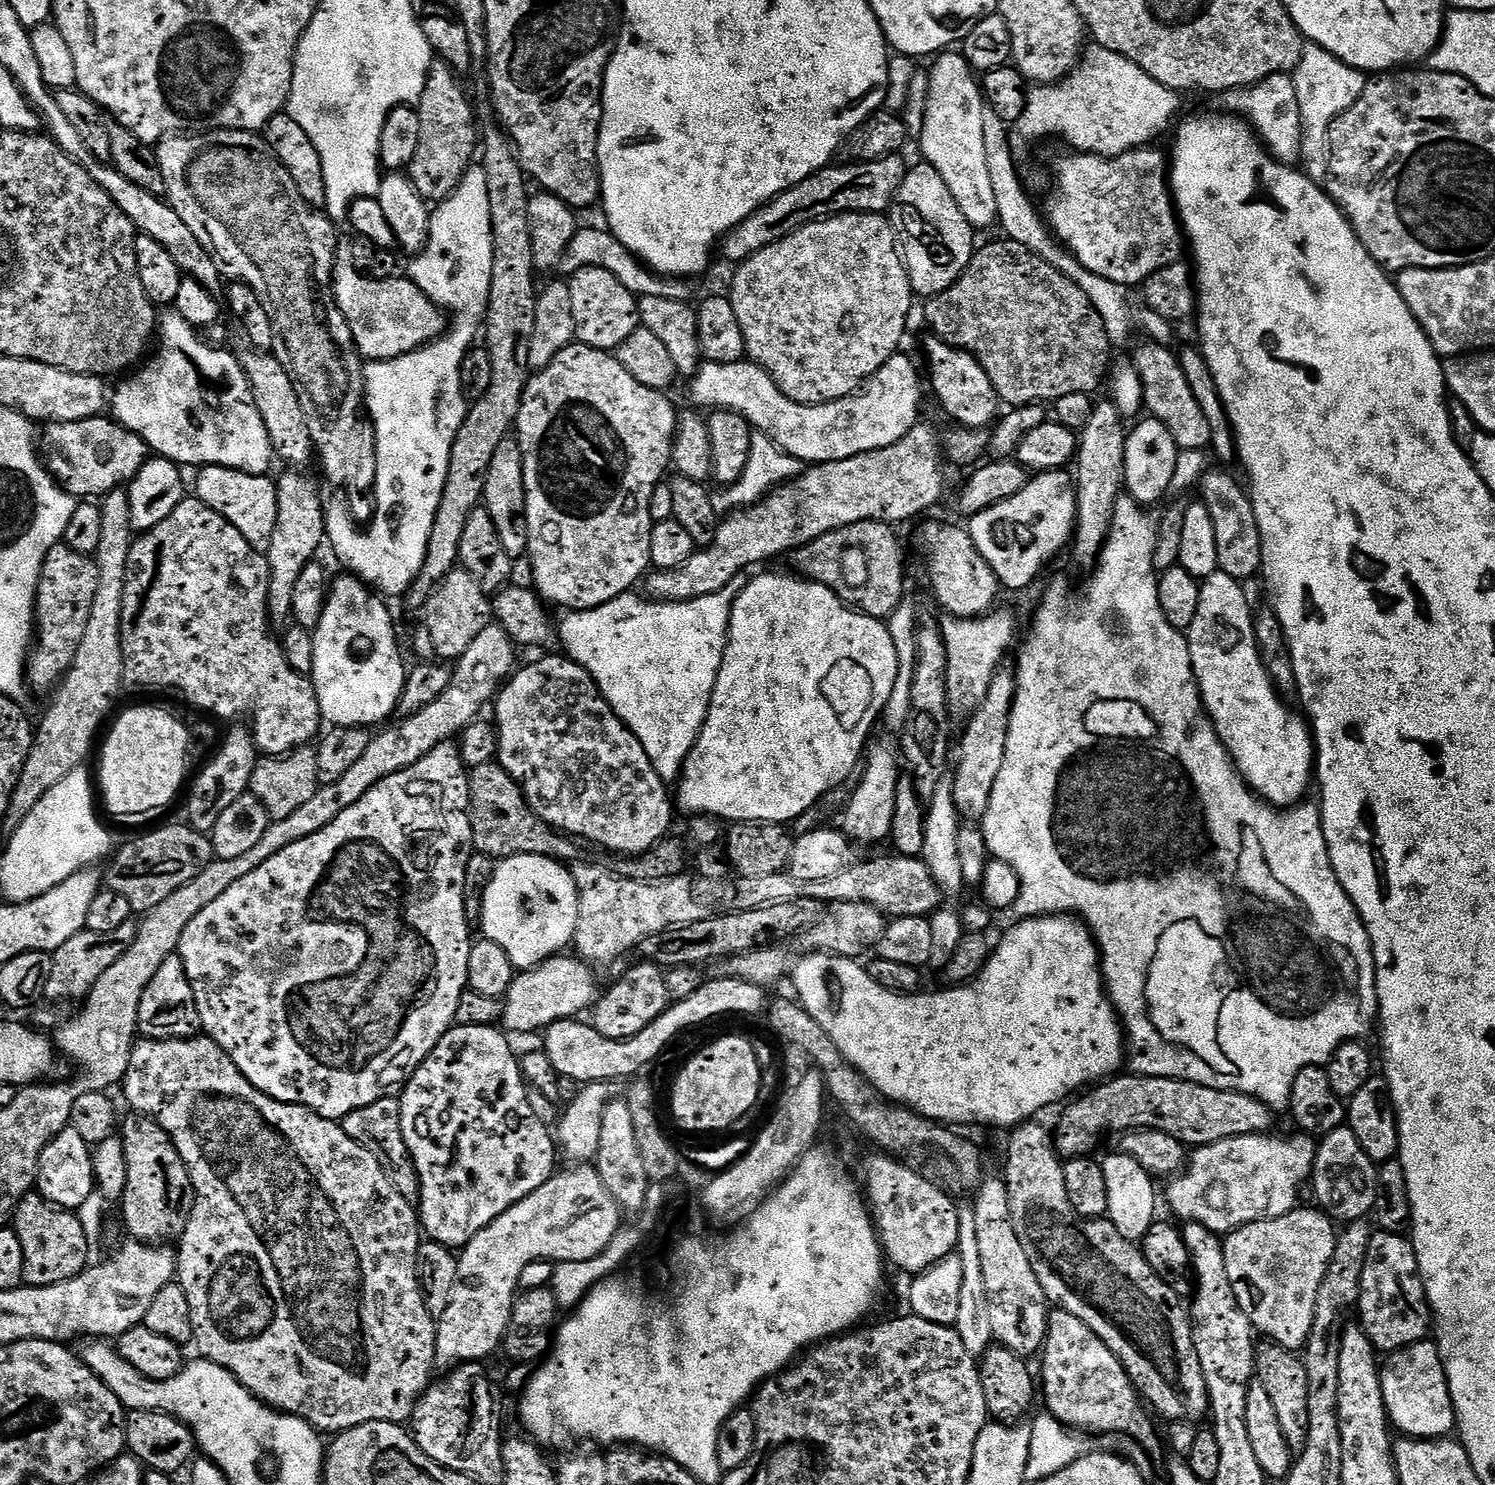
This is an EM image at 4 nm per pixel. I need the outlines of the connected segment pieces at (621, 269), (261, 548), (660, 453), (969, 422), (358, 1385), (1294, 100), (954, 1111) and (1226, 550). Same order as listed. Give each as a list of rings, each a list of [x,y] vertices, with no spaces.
[[[581,227],[574,234],[570,246],[566,246],[566,254],[562,254],[562,262],[559,271],[564,274],[571,274],[583,268],[597,268],[598,270],[610,270],[626,290],[630,290],[637,298],[649,296],[650,298],[666,298],[667,300],[687,301],[689,281],[684,278],[669,278],[652,271],[647,264],[643,264],[618,238],[614,233],[609,232],[607,227],[584,228]]]
[[[217,464],[201,467],[197,472],[200,473],[196,476],[195,499],[201,500],[206,506],[210,506],[210,510],[226,518],[226,522],[230,522],[230,526],[234,526],[234,530],[238,530],[238,534],[242,534],[242,538],[246,538],[246,542],[254,546],[254,550],[267,554],[270,550],[270,538],[274,538],[274,526],[278,522],[275,483],[271,479],[268,481],[267,475],[255,476]]]
[[[579,342],[566,346],[541,372],[529,375],[528,384],[524,387],[524,397],[520,413],[514,425],[514,435],[520,441],[524,459],[524,485],[526,486],[526,522],[528,523],[528,556],[532,560],[532,576],[536,579],[535,591],[541,600],[549,605],[557,604],[563,610],[581,612],[602,606],[614,598],[625,595],[641,583],[642,577],[649,571],[650,534],[653,521],[648,513],[651,495],[665,479],[664,471],[669,471],[672,462],[672,443],[676,432],[668,432],[668,424],[676,424],[678,408],[667,400],[664,392],[642,386],[626,366],[617,362],[612,352],[603,352]]]
[[[929,335],[924,344],[928,355],[928,376],[932,379],[932,392],[944,412],[961,428],[987,429],[995,425],[1002,412],[1002,401],[997,396],[986,370],[969,352],[950,346],[937,336]]]
[[[207,1034],[190,1036],[187,1040],[137,1039],[130,1054],[129,1068],[126,1070],[122,1081],[123,1088],[124,1096],[128,1099],[129,1106],[132,1107],[129,1109],[133,1113],[148,1116],[150,1119],[156,1120],[158,1126],[162,1126],[162,1130],[166,1130],[166,1134],[172,1139],[172,1145],[178,1150],[182,1162],[188,1168],[192,1185],[196,1191],[196,1201],[192,1207],[190,1218],[186,1222],[186,1230],[178,1238],[180,1248],[178,1247],[176,1252],[175,1279],[182,1286],[182,1290],[186,1290],[186,1302],[190,1302],[190,1322],[192,1323],[194,1348],[200,1351],[197,1353],[203,1359],[227,1368],[230,1374],[234,1374],[236,1381],[242,1386],[246,1386],[246,1390],[250,1390],[250,1394],[257,1396],[263,1404],[276,1409],[277,1412],[285,1412],[287,1416],[302,1418],[310,1427],[316,1429],[321,1434],[327,1434],[327,1432],[339,1434],[350,1430],[354,1426],[362,1426],[366,1422],[390,1422],[391,1424],[403,1425],[405,1422],[411,1421],[412,1411],[421,1403],[424,1390],[429,1387],[430,1381],[433,1379],[432,1364],[435,1365],[437,1363],[437,1321],[426,1310],[424,1295],[420,1293],[420,1283],[416,1277],[416,1255],[422,1243],[422,1229],[417,1209],[414,1207],[413,1201],[402,1198],[402,1194],[398,1194],[398,1190],[392,1185],[390,1178],[382,1170],[378,1158],[374,1158],[374,1154],[370,1154],[370,1150],[358,1146],[358,1142],[354,1142],[354,1138],[350,1138],[350,1134],[346,1134],[343,1127],[337,1121],[322,1118],[318,1113],[311,1112],[310,1109],[303,1108],[297,1104],[280,1104],[274,1098],[262,1094],[262,1090],[254,1087],[242,1074],[242,1070],[238,1070],[238,1066],[234,1066],[234,1062],[224,1053],[222,1046],[214,1043]]]
[[[1275,72],[1265,80],[1252,84],[1249,88],[1231,88],[1215,97],[1221,113],[1235,114],[1248,121],[1256,129],[1257,136],[1269,152],[1283,164],[1295,165],[1302,150],[1302,114],[1298,110],[1298,90],[1287,72]]]
[[[1061,914],[1059,916],[1038,916],[1035,918],[1024,918],[1016,924],[1004,937],[1000,940],[1000,945],[995,945],[994,951],[989,955],[986,966],[982,971],[977,974],[968,984],[961,984],[959,986],[945,987],[945,992],[925,992],[921,991],[919,994],[904,995],[898,992],[891,992],[888,989],[884,989],[870,976],[867,967],[859,959],[851,956],[842,956],[839,954],[833,954],[830,952],[818,952],[815,950],[809,951],[809,956],[804,956],[796,965],[791,965],[790,968],[790,980],[792,976],[792,984],[796,987],[796,993],[794,993],[795,999],[805,1010],[810,1014],[810,1018],[814,1018],[814,1022],[818,1022],[818,1026],[822,1026],[822,1030],[826,1030],[826,1034],[830,1034],[830,1038],[834,1042],[834,1046],[838,1046],[838,1050],[844,1055],[845,1060],[849,1064],[852,1064],[860,1071],[861,1076],[884,1097],[885,1100],[897,1105],[906,1106],[912,1112],[917,1112],[920,1116],[923,1116],[925,1120],[933,1122],[943,1122],[948,1126],[960,1126],[956,1124],[985,1124],[988,1128],[1008,1128],[1007,1130],[1015,1129],[1021,1124],[1027,1124],[1033,1118],[1039,1114],[1043,1108],[1048,1108],[1051,1104],[1056,1104],[1059,1100],[1067,1101],[1073,1094],[1079,1093],[1081,1090],[1087,1089],[1089,1086],[1095,1085],[1097,1082],[1103,1082],[1119,1073],[1120,1068],[1125,1067],[1126,1064],[1126,1033],[1123,1023],[1116,1011],[1112,1006],[1111,1000],[1108,999],[1106,991],[1106,985],[1104,982],[1104,973],[1100,970],[1100,950],[1096,946],[1096,937],[1092,935],[1092,929],[1087,924],[1081,922],[1079,919],[1073,918],[1068,914]]]
[[[1215,466],[1209,467],[1198,485],[1199,499],[1210,510],[1214,522],[1214,538],[1218,542],[1218,569],[1230,574],[1230,578],[1248,582],[1262,568],[1262,542],[1258,530],[1258,518],[1254,518],[1252,497],[1245,485],[1235,480],[1228,472]]]

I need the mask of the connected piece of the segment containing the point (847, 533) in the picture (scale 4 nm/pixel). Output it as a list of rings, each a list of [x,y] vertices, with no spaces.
[[[863,520],[862,522],[854,522],[850,526],[842,526],[838,530],[830,530],[826,534],[819,536],[817,540],[811,540],[809,544],[804,544],[802,547],[795,549],[794,557],[796,556],[796,568],[795,571],[799,573],[801,577],[816,580],[822,586],[831,588],[833,594],[839,598],[843,604],[847,604],[849,608],[854,612],[862,612],[866,616],[872,616],[875,620],[887,621],[891,616],[892,611],[899,606],[899,604],[905,603],[906,596],[904,596],[904,552],[900,549],[900,540],[896,537],[897,529],[890,524],[883,524],[881,520]]]

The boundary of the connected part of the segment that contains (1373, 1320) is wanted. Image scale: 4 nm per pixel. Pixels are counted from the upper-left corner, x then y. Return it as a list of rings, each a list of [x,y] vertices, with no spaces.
[[[1379,1230],[1373,1231],[1370,1246],[1366,1250],[1366,1266],[1362,1266],[1362,1282],[1358,1301],[1358,1323],[1370,1338],[1377,1353],[1391,1354],[1420,1341],[1427,1341],[1434,1328],[1432,1310],[1428,1307],[1428,1295],[1420,1277],[1416,1251],[1407,1235],[1399,1236]]]

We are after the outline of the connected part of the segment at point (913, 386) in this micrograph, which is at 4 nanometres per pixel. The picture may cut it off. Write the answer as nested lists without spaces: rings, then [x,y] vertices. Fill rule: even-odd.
[[[903,354],[892,356],[876,371],[871,380],[863,385],[864,396],[853,394],[844,396],[841,400],[832,400],[828,404],[799,404],[786,398],[786,394],[778,390],[774,378],[770,378],[767,370],[760,364],[753,364],[747,358],[725,364],[701,363],[691,380],[692,400],[696,404],[701,404],[696,406],[701,409],[708,408],[707,410],[724,409],[736,412],[744,417],[757,433],[769,436],[783,452],[808,466],[838,462],[842,458],[854,458],[870,450],[894,446],[894,442],[898,442],[910,429],[917,427],[916,419],[920,416],[920,376],[916,373],[911,358]]]

